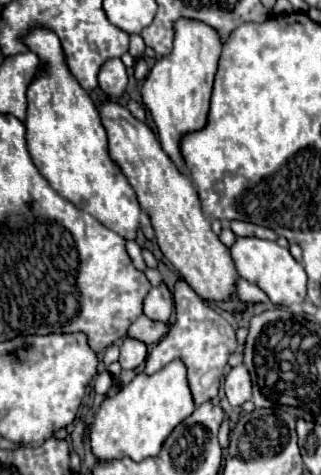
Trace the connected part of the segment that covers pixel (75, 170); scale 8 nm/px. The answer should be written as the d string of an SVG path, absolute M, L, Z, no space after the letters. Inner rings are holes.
M36 25L22 37L22 41L40 57L42 65L26 91L28 115L24 125L34 165L64 199L90 213L124 239L134 239L140 219L138 197L108 153L108 135L98 107L70 73L58 35L52 29Z

